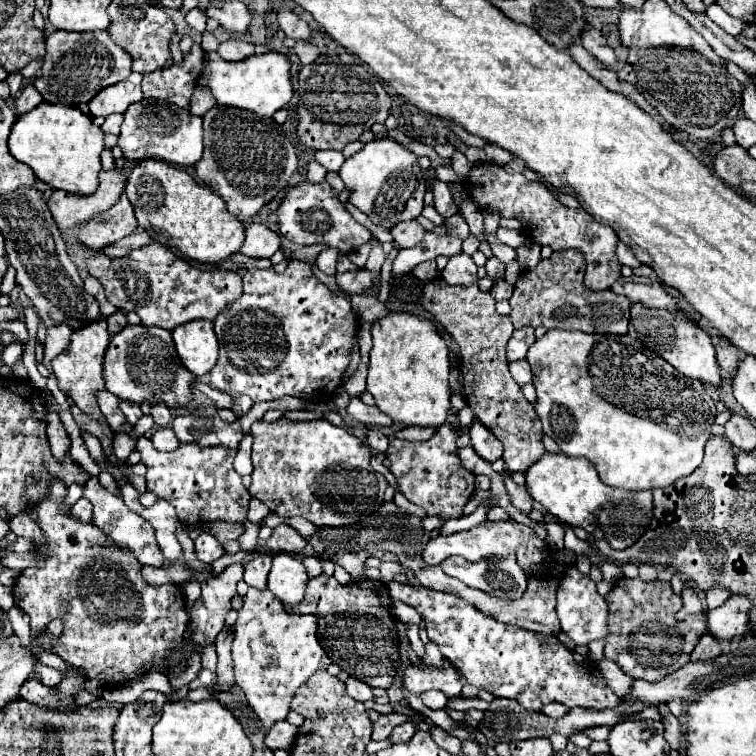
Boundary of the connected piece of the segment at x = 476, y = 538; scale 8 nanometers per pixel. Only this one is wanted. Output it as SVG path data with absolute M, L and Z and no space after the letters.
M501 520L501 522L481 522L479 526L465 530L465 532L455 532L449 536L437 536L433 540L429 540L427 548L423 550L423 560L427 564L439 564L443 558L447 556L463 556L469 562L481 562L485 558L505 558L513 554L519 562L519 566L525 570L527 578L541 578L541 580L549 580L555 568L555 550L549 548L531 526L523 526L515 520Z

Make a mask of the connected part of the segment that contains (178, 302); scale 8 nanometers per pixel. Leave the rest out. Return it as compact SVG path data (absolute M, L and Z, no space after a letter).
M151 242L123 258L107 258L101 252L87 262L89 274L105 286L107 300L123 310L135 312L143 326L161 326L173 330L191 320L215 320L217 314L243 294L241 276L229 270L201 270L183 260L167 246Z

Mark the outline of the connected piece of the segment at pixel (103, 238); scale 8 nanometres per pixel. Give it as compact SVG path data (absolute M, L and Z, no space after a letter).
M121 194L119 202L107 210L97 214L95 218L91 218L89 222L85 222L77 234L79 242L91 246L91 248L105 248L125 236L129 236L131 232L135 232L137 228L137 220L133 216L133 208L127 200L127 194Z

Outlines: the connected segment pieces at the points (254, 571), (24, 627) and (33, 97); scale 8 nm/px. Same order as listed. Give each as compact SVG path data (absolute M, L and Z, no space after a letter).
M259 554L245 566L245 582L263 590L267 586L267 574L271 568L271 554Z
M13 606L8 611L8 616L13 627L14 634L16 634L21 642L22 646L31 646L31 635L30 635L30 618L17 607Z
M27 84L21 92L21 96L17 98L17 114L25 114L25 112L33 110L41 102L43 102L43 98L41 98L41 94L37 94L37 88L33 88L33 84Z

